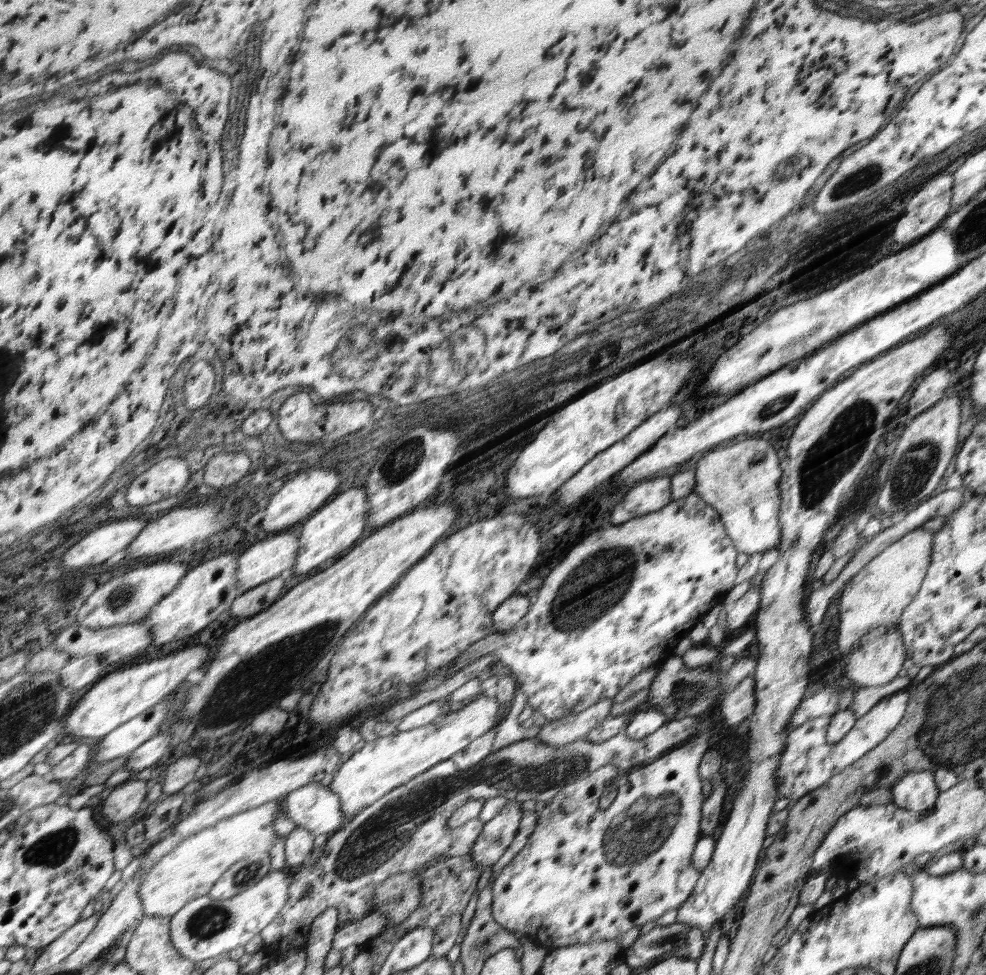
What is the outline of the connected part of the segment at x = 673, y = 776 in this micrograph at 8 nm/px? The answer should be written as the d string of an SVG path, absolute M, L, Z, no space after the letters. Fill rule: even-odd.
M713 718L711 721L702 722L696 739L690 741L688 745L674 750L648 765L644 765L642 768L636 768L636 772L632 772L632 769L622 772L614 768L612 764L606 764L606 766L602 766L602 768L598 768L593 773L588 774L586 778L579 778L577 782L564 785L562 790L557 792L557 796L552 798L552 801L542 806L542 809L537 810L536 827L532 834L530 834L528 842L510 860L510 864L500 872L500 875L493 882L491 890L493 894L491 904L493 919L500 926L513 933L522 932L525 934L528 933L530 936L538 936L538 945L547 948L550 952L575 944L586 944L604 939L618 939L625 932L628 932L630 928L634 928L634 926L642 927L648 920L660 918L667 910L676 909L681 904L684 904L688 900L688 897L691 896L693 888L699 881L700 871L696 870L693 863L695 846L699 842L698 838L700 838L700 808L703 808L702 788L700 788L702 784L700 784L700 776L698 776L698 767L700 767L700 761L702 761L704 753L709 748L709 740L714 734L713 728ZM612 788L616 790L614 802L605 810L600 809L598 805L600 797L604 794L604 790L612 790Z

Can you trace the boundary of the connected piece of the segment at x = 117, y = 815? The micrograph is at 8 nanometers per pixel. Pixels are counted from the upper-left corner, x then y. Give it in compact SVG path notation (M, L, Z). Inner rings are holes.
M129 780L116 787L107 798L102 815L106 815L108 822L124 824L132 816L136 816L147 801L148 793L153 782L144 780Z

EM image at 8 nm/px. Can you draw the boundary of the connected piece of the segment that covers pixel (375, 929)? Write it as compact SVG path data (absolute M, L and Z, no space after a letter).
M375 911L358 922L350 924L344 922L343 925L336 928L336 934L332 939L332 947L341 951L350 945L363 946L366 941L383 931L386 922L386 916Z

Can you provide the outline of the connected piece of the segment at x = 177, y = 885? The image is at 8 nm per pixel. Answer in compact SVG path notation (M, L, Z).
M280 800L236 814L190 838L150 871L140 894L148 916L174 917L190 902L208 896L235 864L259 852L268 852L276 840L274 818L280 814Z

